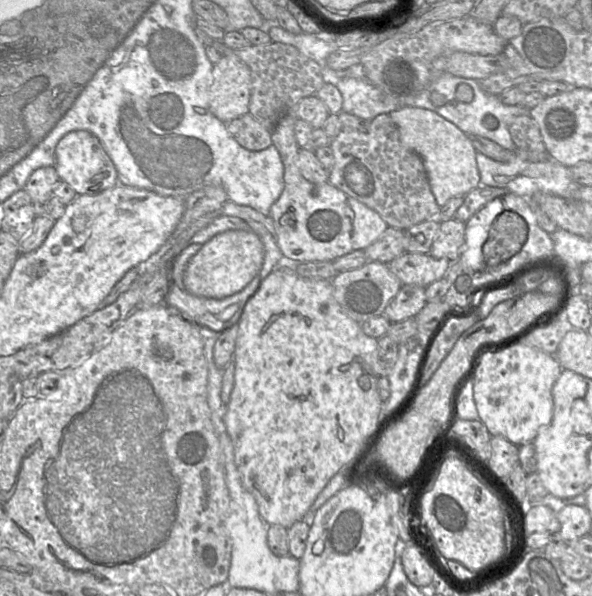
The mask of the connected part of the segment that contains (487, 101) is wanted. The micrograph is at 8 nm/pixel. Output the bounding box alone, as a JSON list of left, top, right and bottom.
[402,73,530,151]

